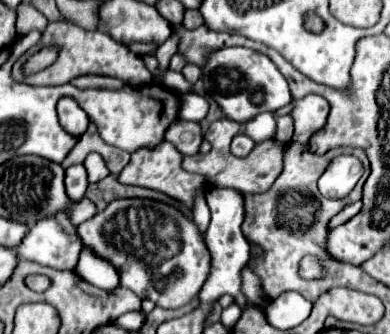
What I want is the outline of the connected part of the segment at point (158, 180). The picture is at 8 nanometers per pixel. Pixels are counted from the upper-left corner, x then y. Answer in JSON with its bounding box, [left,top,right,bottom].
[118,141,204,207]

